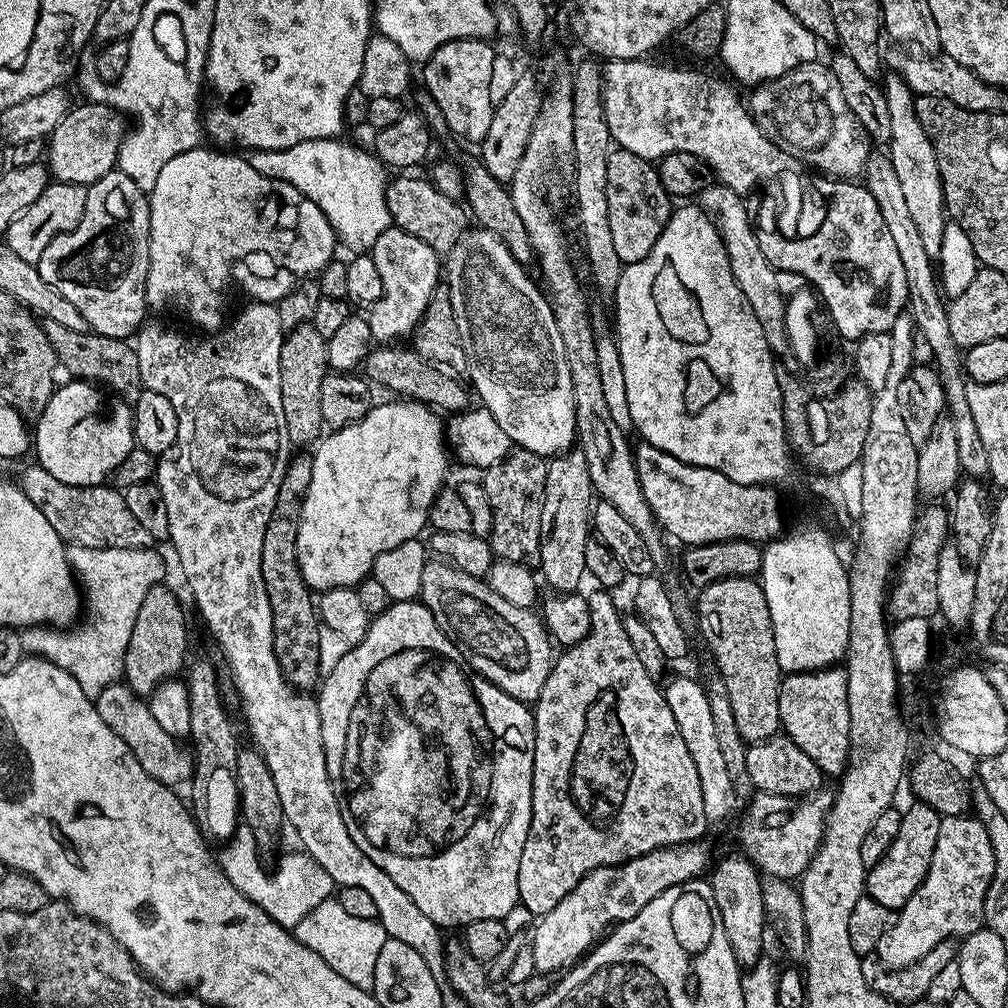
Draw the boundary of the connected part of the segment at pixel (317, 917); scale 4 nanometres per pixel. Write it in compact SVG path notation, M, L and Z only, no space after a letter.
M336 898L326 899L310 910L295 926L294 935L298 942L314 950L314 954L318 954L326 966L338 970L346 982L354 982L354 986L369 990L374 986L374 966L378 962L378 954L390 938L379 919L353 918L342 910Z

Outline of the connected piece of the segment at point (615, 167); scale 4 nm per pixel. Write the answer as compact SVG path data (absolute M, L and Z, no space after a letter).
M617 147L609 151L606 162L606 210L610 210L614 251L624 265L633 264L642 262L642 258L654 248L658 234L662 234L666 222L672 217L674 200L663 188L653 161Z

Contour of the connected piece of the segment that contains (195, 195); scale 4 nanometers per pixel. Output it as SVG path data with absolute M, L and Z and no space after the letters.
M201 146L178 154L178 158L170 158L170 162L162 166L158 182L154 182L154 190L147 193L147 197L150 258L146 298L149 309L180 308L181 314L189 316L200 330L216 330L225 323L220 291L231 280L245 288L253 301L276 304L300 281L315 277L337 255L336 232L326 214L322 214L310 198L302 195L293 184L258 174L247 158L228 150Z

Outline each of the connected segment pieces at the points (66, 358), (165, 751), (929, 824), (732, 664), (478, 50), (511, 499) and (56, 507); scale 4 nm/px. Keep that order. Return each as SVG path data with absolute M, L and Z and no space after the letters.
M53 320L43 321L44 332L50 338L50 346L54 346L57 361L72 378L89 381L121 400L135 402L142 391L140 371L138 370L138 354L128 340L119 340L103 336L94 331L66 330Z
M117 682L106 686L106 690L96 695L94 703L98 714L102 714L102 722L106 722L106 726L110 726L110 730L114 730L114 734L118 734L126 746L130 746L134 758L142 762L142 770L146 770L150 778L169 786L177 786L191 777L194 771L193 753L185 745L184 749L177 737L166 734L166 730L158 726L145 697L137 696L127 683Z
M913 803L913 808L902 815L902 826L898 826L898 838L890 842L890 850L882 854L882 858L873 868L866 872L866 892L874 898L874 902L882 902L882 906L890 906L897 910L904 907L904 903L918 890L918 886L926 878L930 870L930 858L934 858L934 842L938 842L938 826L941 816L928 804Z
M735 576L729 580L719 580L713 584L707 584L707 586L699 593L699 596L700 632L704 635L704 640L708 643L708 648L712 651L713 658L716 659L715 671L724 679L726 694L730 694L730 707L734 709L734 723L738 725L738 734L742 734L742 738L749 745L768 740L770 737L777 735L777 733L781 731L780 715L778 714L778 694L780 693L782 673L778 666L778 654L776 653L776 647L774 646L774 626L770 622L770 606L766 606L766 594L755 579Z
M487 39L446 42L441 48L434 50L434 54L423 65L427 95L431 96L434 102L438 102L438 110L442 110L442 118L446 118L448 132L469 140L472 146L479 145L480 141L486 138L494 107L490 98L490 70L494 70L494 58L498 52L488 44L491 43Z
M516 448L502 462L483 469L482 483L486 498L490 498L490 506L494 510L490 537L493 557L529 566L539 561L547 469L548 460L545 457L528 452L525 448Z
M39 462L31 463L21 470L18 483L26 498L42 510L46 522L54 526L61 540L69 545L91 548L146 548L153 543L152 535L134 519L134 514L130 514L121 489L104 484L70 486L66 482L58 482L58 478L54 478L54 474Z

